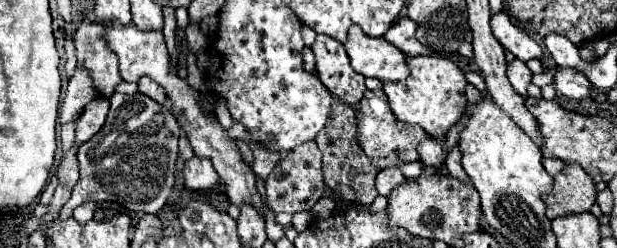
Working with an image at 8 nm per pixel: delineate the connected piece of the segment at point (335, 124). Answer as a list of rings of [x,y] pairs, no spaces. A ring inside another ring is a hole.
[[[335,100],[333,110],[331,110],[331,120],[325,126],[325,130],[321,130],[321,134],[317,134],[315,142],[317,142],[319,150],[323,152],[325,184],[335,194],[339,194],[341,200],[345,200],[345,202],[355,202],[359,206],[371,206],[371,202],[377,198],[377,188],[375,188],[377,168],[369,162],[369,158],[365,156],[365,152],[361,150],[361,146],[357,142],[355,110],[349,104]]]

